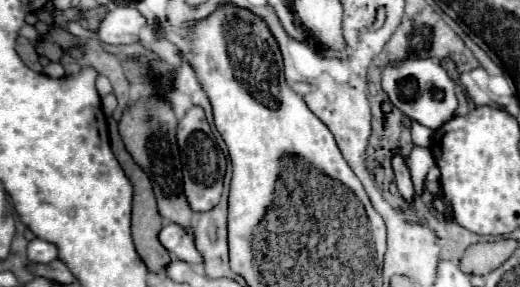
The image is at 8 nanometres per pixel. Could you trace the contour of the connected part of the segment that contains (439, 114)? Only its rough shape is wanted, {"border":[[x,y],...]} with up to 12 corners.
{"border":[[437,58],[387,64],[393,106],[431,130],[453,118],[455,82]]}

